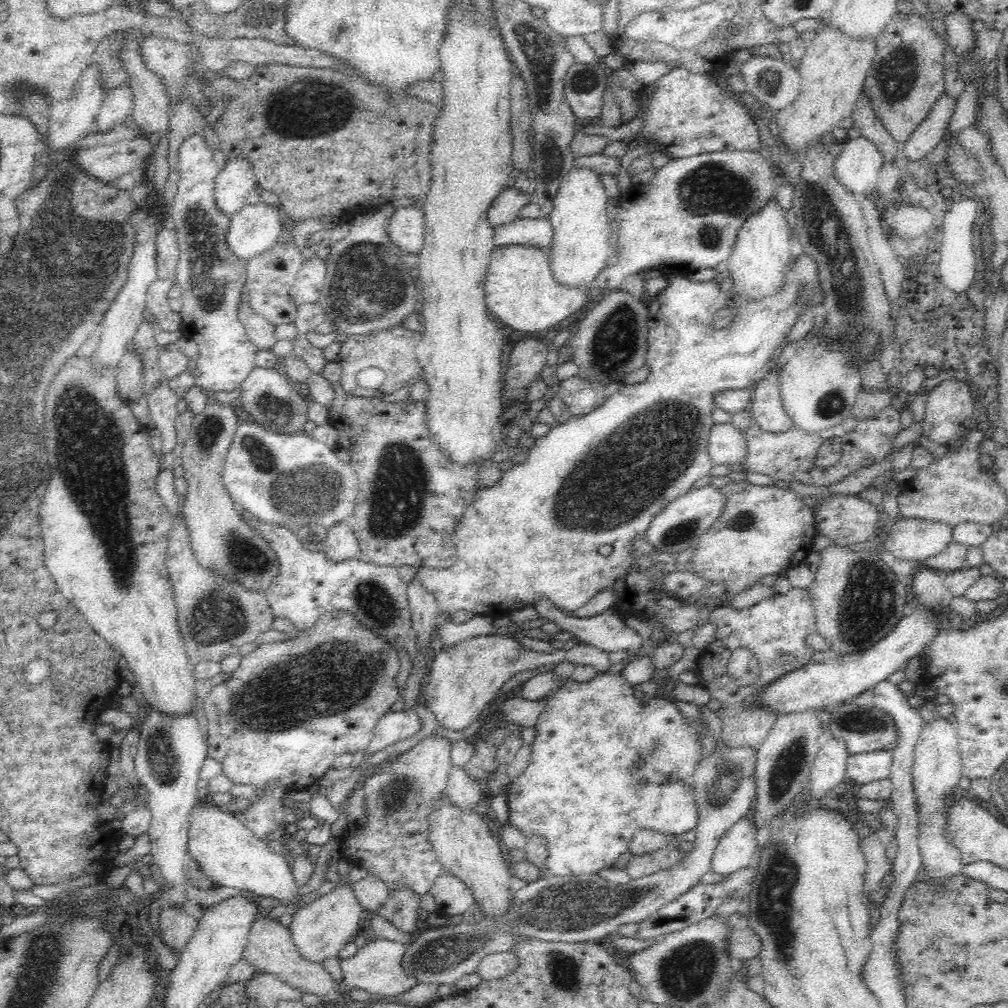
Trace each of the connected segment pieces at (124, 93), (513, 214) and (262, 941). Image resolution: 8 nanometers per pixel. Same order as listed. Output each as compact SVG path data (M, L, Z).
M114 87L107 92L103 102L100 105L96 120L94 120L92 132L108 132L112 130L116 124L122 124L128 120L128 116L132 114L132 87Z
M516 187L503 190L488 208L487 220L490 226L496 228L517 219L523 207L533 200L532 196L522 193Z
M267 916L254 918L242 958L251 962L256 971L274 975L274 977L288 983L289 986L299 988L302 992L317 994L323 1004L334 1002L340 996L340 984L320 964L308 961L298 955L298 949L292 942L288 927L282 925L278 919Z

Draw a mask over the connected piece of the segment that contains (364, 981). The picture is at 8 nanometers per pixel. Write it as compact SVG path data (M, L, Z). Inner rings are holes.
M376 937L358 949L356 954L350 958L340 959L339 965L342 970L343 990L365 990L371 995L394 996L400 992L406 992L417 984L417 981L407 976L400 965L400 958L404 956L405 944L388 939Z

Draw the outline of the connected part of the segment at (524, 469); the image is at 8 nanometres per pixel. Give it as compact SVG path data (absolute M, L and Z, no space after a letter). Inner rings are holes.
M804 256L790 264L788 272L786 272L786 282L784 282L784 288L780 294L776 296L768 296L766 298L757 301L748 301L747 303L737 304L735 308L735 317L733 323L730 323L726 328L714 328L712 320L714 312L728 306L730 300L732 300L732 292L729 292L729 296L720 291L720 286L716 282L692 282L687 277L674 275L670 276L670 280L667 280L667 286L659 293L656 294L649 304L649 325L650 335L647 341L650 342L648 346L648 354L646 358L646 366L650 368L651 374L646 380L639 383L633 383L632 385L620 386L619 389L612 389L609 391L605 401L592 412L583 414L582 416L573 416L569 421L564 424L550 425L549 431L535 438L534 444L528 449L528 458L523 464L513 465L510 470L506 470L502 473L502 478L494 484L494 486L486 488L478 488L472 503L466 507L462 518L456 524L454 528L454 534L452 534L452 541L454 541L454 547L456 547L456 554L458 560L454 563L454 566L450 569L430 569L420 568L417 569L415 576L418 577L425 589L432 593L437 600L438 612L441 618L446 616L452 616L458 611L470 611L472 614L481 614L488 616L492 619L509 616L513 610L530 606L538 599L548 599L552 606L556 609L567 610L572 612L580 606L584 606L594 593L602 588L611 588L616 595L615 606L617 610L621 612L623 616L637 616L644 621L661 622L664 628L668 632L683 633L685 630L690 630L698 624L699 609L701 603L687 604L688 598L680 598L674 595L672 592L667 591L656 580L662 576L662 570L653 570L646 568L638 568L638 564L635 564L630 557L632 552L632 538L634 536L643 536L644 530L648 528L648 524L654 520L654 516L665 507L666 504L673 502L687 494L692 489L692 484L699 478L706 476L710 472L710 468L714 465L708 454L708 434L710 434L710 428L714 424L712 421L712 410L716 408L714 405L714 394L716 392L722 392L722 390L728 389L741 389L750 387L754 381L761 379L768 373L768 370L772 368L770 366L773 354L782 353L787 343L786 334L794 326L796 318L798 318L798 312L802 308L799 297L799 287L802 284L808 284L808 287L812 287L814 290L814 296L811 298L811 302L820 305L822 300L822 292L817 288L818 276L816 276L816 264L814 260L811 260L808 256ZM604 544L610 544L612 546L612 552L608 556L601 556L598 553L598 548L604 546Z

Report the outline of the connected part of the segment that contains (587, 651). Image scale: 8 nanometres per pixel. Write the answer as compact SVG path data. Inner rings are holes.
M487 635L466 639L452 648L439 648L430 662L429 672L421 691L422 700L436 717L438 728L448 731L464 731L480 716L488 702L491 702L506 680L522 670L532 670L539 666L567 662L577 665L590 665L604 673L610 666L609 652L592 644L580 642L576 647L564 649L556 646L550 653L536 652L522 647L517 638L508 635Z

